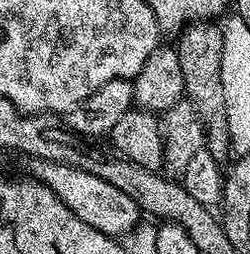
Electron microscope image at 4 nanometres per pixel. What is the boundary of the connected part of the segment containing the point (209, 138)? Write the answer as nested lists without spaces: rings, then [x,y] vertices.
[[[204,20],[188,25],[178,35],[177,45],[186,101],[193,104],[203,122],[205,149],[221,164],[226,163],[227,153],[230,155],[233,150],[225,116],[225,88],[221,88],[221,44],[224,37],[224,31],[219,31],[215,24]]]

